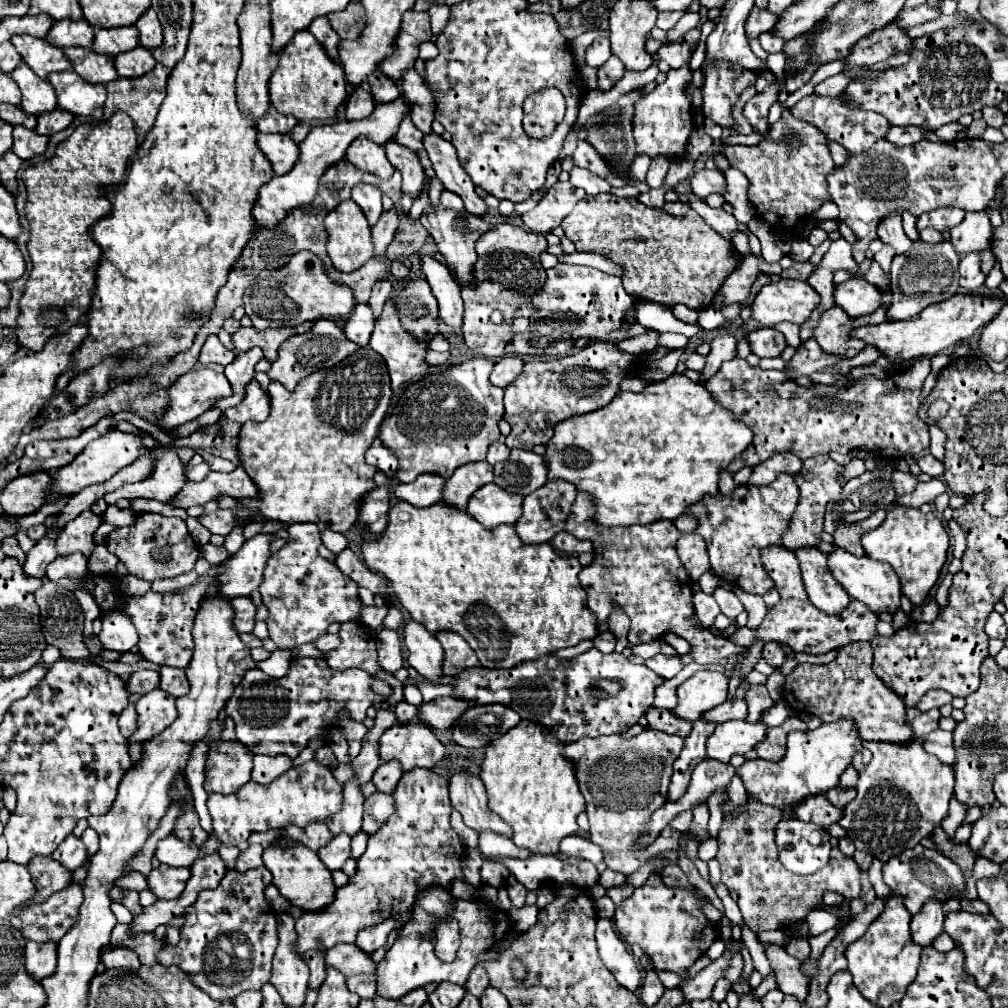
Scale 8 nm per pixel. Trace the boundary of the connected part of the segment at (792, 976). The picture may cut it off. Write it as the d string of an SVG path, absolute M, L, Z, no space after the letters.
M762 943L764 953L768 957L770 967L776 971L778 977L778 989L786 995L798 997L798 1001L804 1005L804 999L808 995L808 979L800 971L800 961L790 957L784 947L776 943Z

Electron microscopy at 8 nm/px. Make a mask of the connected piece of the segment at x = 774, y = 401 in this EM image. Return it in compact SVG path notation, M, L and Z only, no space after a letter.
M920 357L914 365L910 365L906 371L894 373L892 377L876 379L872 375L866 375L862 379L852 379L846 387L834 387L834 385L814 385L814 387L802 387L796 381L788 381L784 371L762 371L760 367L748 365L744 359L732 359L726 361L716 375L712 375L706 381L706 389L726 407L730 409L740 421L744 421L752 433L752 449L756 451L760 461L766 461L768 457L776 453L794 453L802 461L814 455L838 451L844 449L868 449L870 453L876 453L878 457L894 457L900 459L904 453L912 453L914 457L920 455L930 445L930 433L924 421L918 419L916 409L920 405L920 393L924 379L930 373L930 357Z

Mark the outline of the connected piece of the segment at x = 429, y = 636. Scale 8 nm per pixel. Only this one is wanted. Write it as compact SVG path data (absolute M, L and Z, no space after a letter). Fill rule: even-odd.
M416 621L404 623L404 645L408 649L408 663L430 683L438 685L444 665L444 649L434 637L434 633L428 633L424 625L418 625Z

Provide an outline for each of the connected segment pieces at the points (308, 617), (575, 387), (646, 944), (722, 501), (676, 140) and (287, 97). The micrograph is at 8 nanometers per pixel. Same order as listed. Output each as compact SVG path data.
M294 523L288 527L288 543L266 567L264 581L258 587L270 615L266 619L270 639L278 649L294 649L322 637L334 621L346 623L360 617L362 601L358 583L346 577L336 564L318 555L320 531L314 523Z
M592 341L574 355L558 359L528 359L522 377L504 389L504 419L512 427L506 445L520 449L546 445L556 423L608 405L620 393L624 379L640 375L642 363L642 355L626 353L612 341Z
M650 875L646 879L646 883L638 889L634 889L632 897L628 897L622 905L616 907L614 911L614 927L618 931L618 935L622 937L622 941L626 945L640 945L642 951L652 959L654 969L666 969L666 971L676 971L682 975L682 979L686 979L686 969L690 965L694 965L694 961L708 951L708 947L712 945L712 941L720 935L718 927L712 925L704 913L700 911L694 895L686 889L670 889L662 883L662 877L654 877Z
M782 475L770 485L738 485L730 497L718 493L690 505L688 513L696 515L700 521L696 533L702 535L708 545L712 573L752 595L764 595L770 591L774 583L762 565L762 549L782 545L782 535L788 531L798 499L800 489L794 475Z
M684 65L682 69L672 69L662 85L654 89L654 93L644 95L634 105L634 119L632 119L632 133L636 141L636 155L648 155L654 157L668 157L668 159L680 159L686 153L688 135L694 129L692 119L692 105L686 99L686 83L690 81L690 69Z
M298 31L292 41L280 49L280 61L268 81L268 91L270 103L280 113L290 113L298 121L332 119L336 107L346 101L346 79L340 63L326 53L316 37L310 31Z

